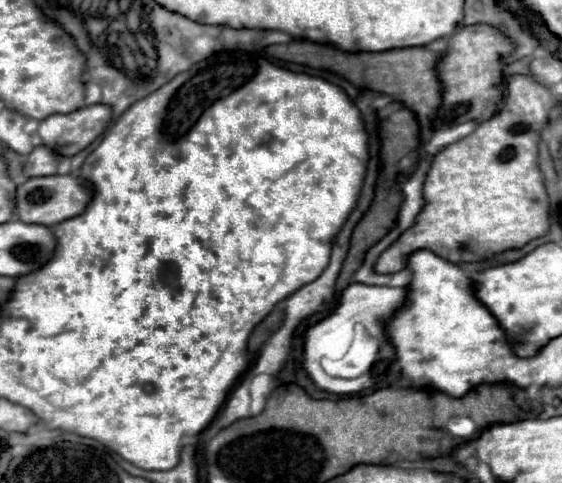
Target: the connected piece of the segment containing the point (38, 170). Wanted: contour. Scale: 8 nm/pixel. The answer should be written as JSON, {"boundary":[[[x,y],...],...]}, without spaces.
{"boundary":[[[37,146],[27,156],[25,166],[23,166],[23,174],[27,178],[31,178],[31,176],[49,176],[49,174],[57,172],[57,164],[59,164],[59,158],[53,150],[49,150],[45,146]]]}

